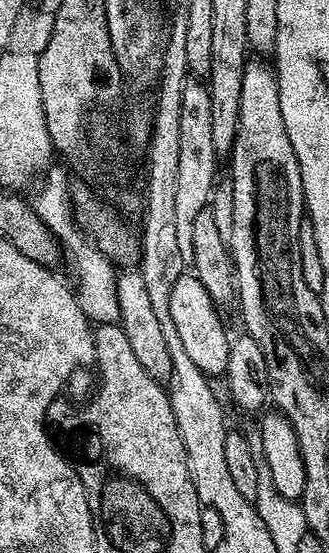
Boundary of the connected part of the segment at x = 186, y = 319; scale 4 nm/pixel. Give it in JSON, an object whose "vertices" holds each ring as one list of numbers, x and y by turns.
{"vertices":[[185,272,174,280,174,288,170,291,170,316,174,319,174,328,190,360,194,360,201,372,209,376,223,375,228,368,230,334,224,331,224,322,219,313,221,311,216,302,210,300,210,294,202,288,202,280,198,280,195,273]]}

